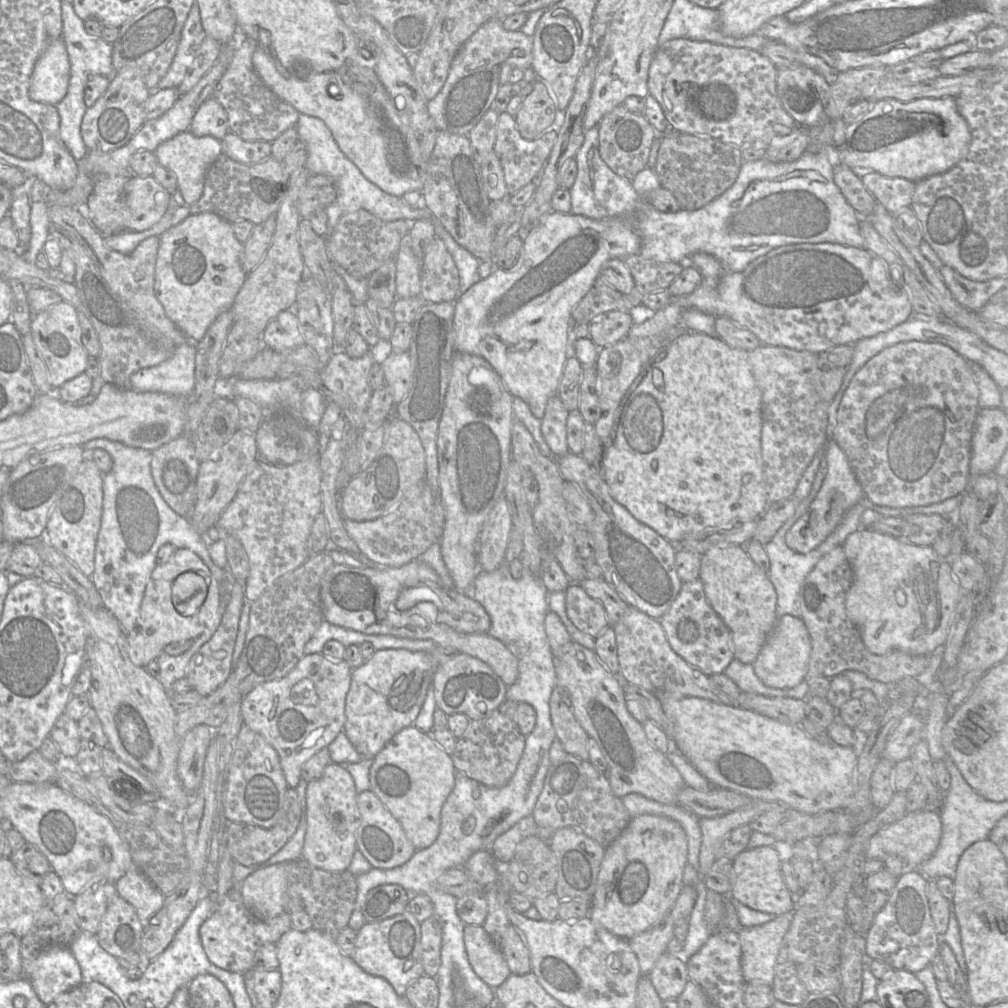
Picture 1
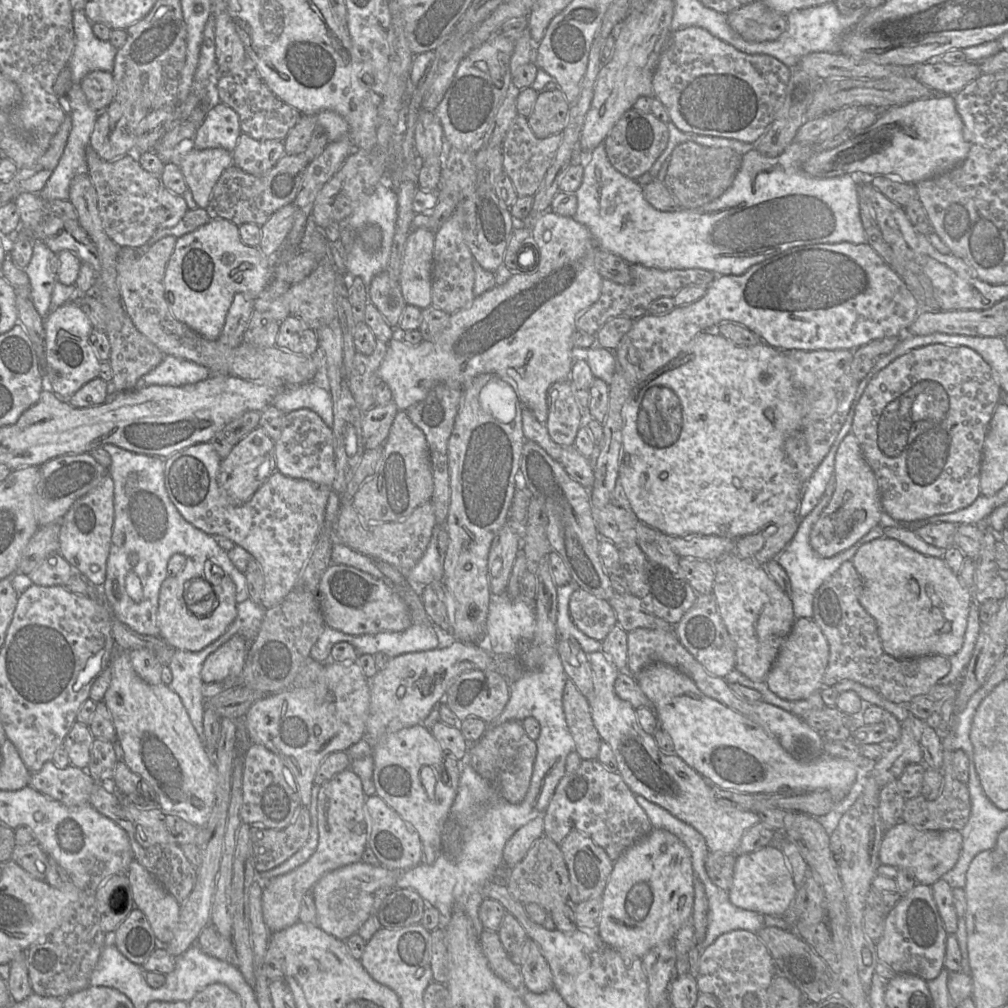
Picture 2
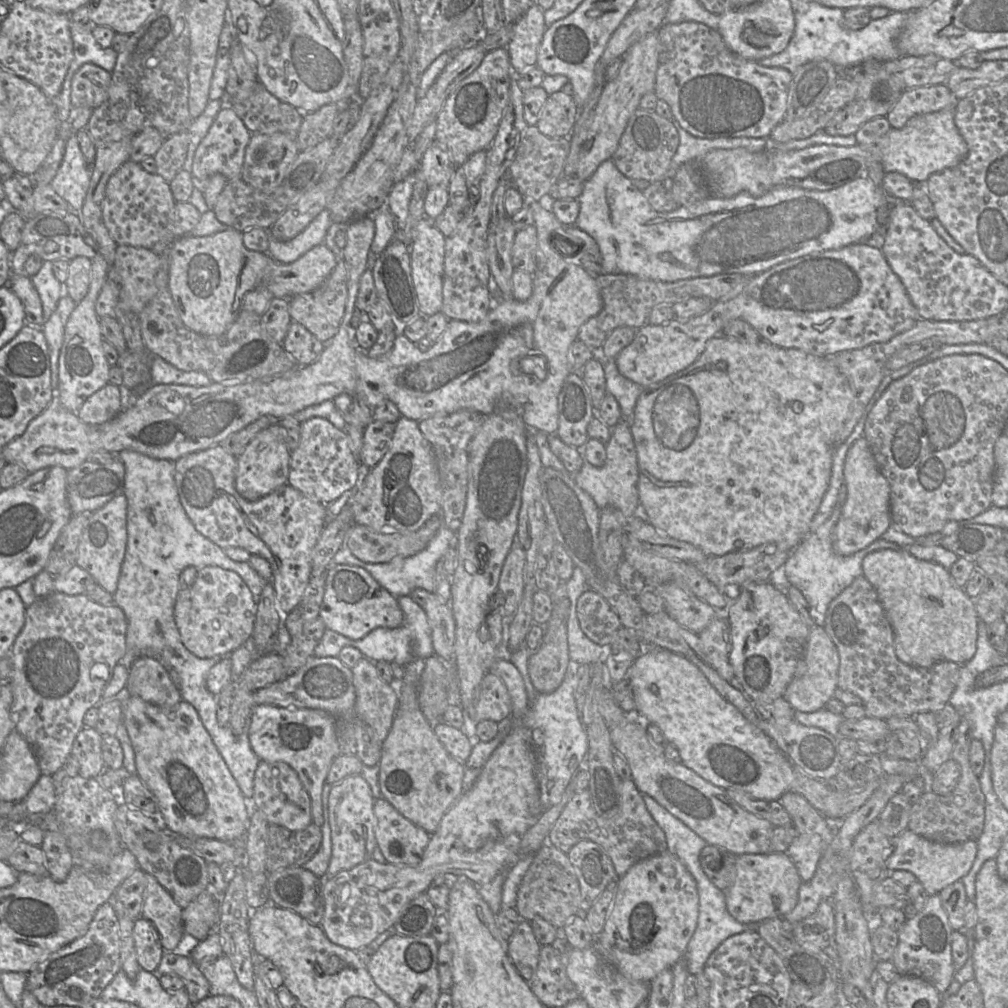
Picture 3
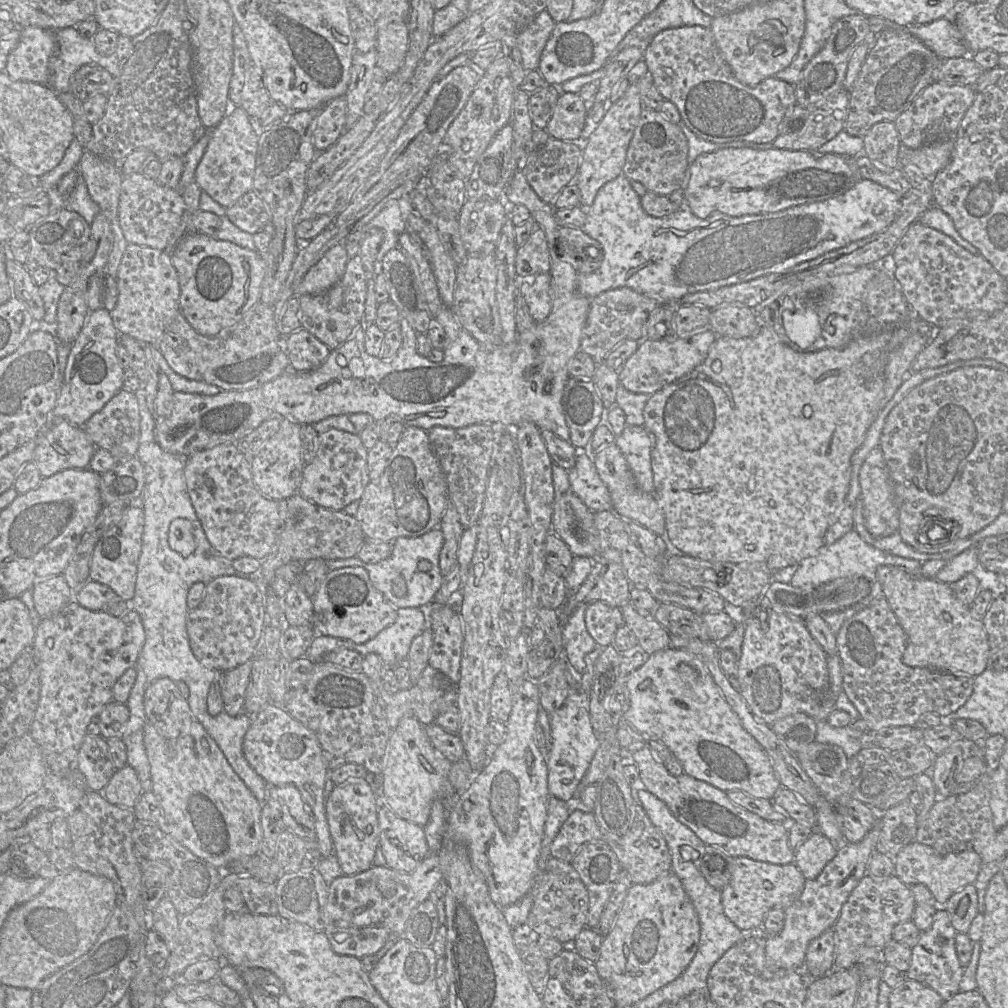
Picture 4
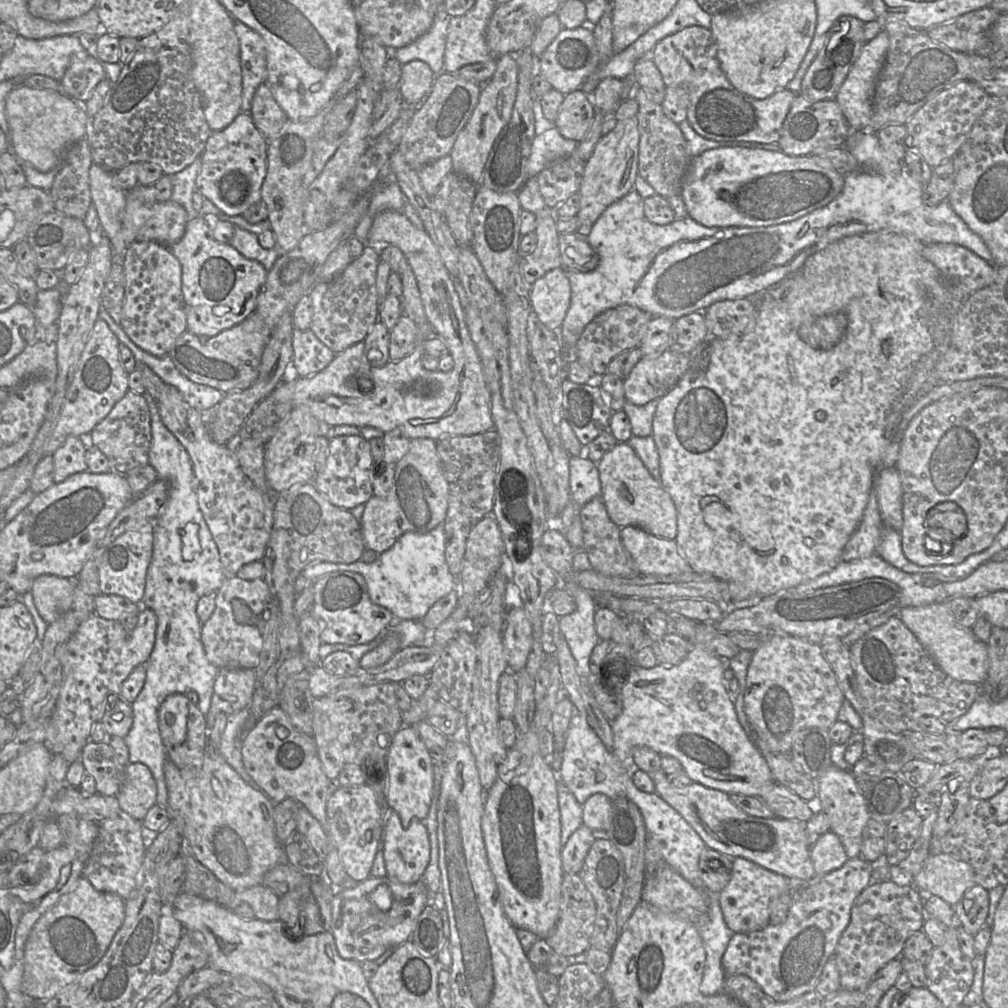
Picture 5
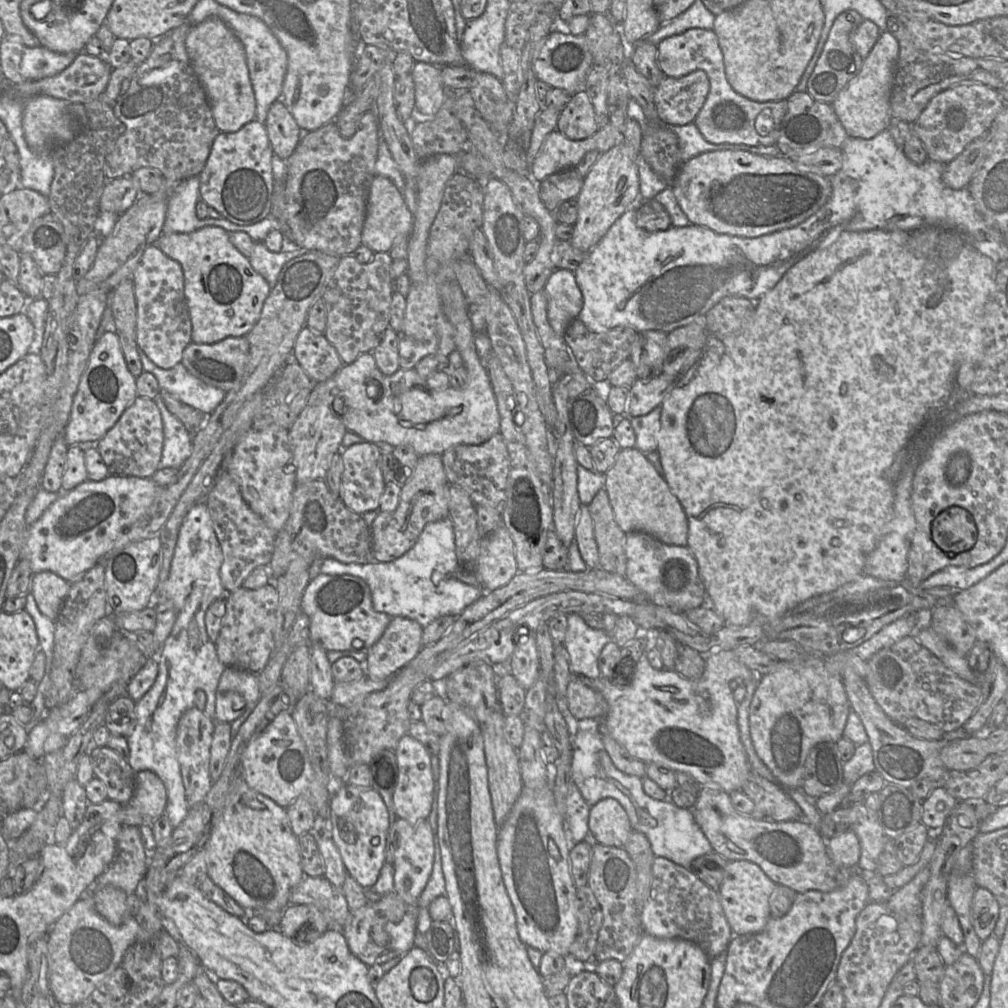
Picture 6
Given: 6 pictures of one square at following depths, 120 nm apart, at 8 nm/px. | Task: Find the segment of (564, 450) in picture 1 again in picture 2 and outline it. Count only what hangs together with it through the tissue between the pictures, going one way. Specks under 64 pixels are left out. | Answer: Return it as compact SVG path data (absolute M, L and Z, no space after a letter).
M569 380L554 383L547 391L546 428L551 439L561 447L574 445L577 432L586 420Z

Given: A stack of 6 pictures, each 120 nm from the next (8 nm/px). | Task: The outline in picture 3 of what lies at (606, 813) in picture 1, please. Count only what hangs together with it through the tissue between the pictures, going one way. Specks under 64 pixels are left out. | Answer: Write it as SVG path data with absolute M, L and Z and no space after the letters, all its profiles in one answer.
M622 780L621 806L617 815L605 819L598 816L591 802L589 789L577 793L564 807L548 834L548 841L564 853L581 840L602 846L611 858L618 877L626 874L638 861L668 850L663 830L648 812L633 780Z

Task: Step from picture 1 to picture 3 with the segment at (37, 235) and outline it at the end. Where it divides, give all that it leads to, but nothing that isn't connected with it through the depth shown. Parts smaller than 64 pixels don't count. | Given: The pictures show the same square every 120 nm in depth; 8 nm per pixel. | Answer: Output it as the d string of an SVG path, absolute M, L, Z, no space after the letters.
M43 261L41 269L31 277L31 281L41 299L45 322L56 309L60 298L68 294L65 291L64 283L61 283L54 276L53 265L50 261Z

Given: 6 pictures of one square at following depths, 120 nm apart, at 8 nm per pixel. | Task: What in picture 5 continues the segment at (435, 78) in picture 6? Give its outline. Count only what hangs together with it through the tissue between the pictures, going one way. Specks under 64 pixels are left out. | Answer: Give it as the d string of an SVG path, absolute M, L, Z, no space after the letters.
M413 60L402 65L398 89L408 108L418 107L429 94L435 73L423 61Z

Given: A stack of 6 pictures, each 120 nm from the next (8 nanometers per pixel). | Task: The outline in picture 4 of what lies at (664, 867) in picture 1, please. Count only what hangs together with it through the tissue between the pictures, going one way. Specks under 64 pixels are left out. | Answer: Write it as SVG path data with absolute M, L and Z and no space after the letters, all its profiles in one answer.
M669 871L649 884L631 886L612 930L603 936L600 957L595 966L615 1006L631 1006L678 978L694 958L699 941L700 923L695 907L681 880Z

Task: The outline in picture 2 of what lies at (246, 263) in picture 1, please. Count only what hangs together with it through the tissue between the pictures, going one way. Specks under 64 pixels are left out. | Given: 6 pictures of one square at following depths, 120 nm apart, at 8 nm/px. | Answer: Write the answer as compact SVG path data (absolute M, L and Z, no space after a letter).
M289 203L274 212L266 223L261 225L261 241L258 248L267 257L275 256L290 232L294 221L295 205Z

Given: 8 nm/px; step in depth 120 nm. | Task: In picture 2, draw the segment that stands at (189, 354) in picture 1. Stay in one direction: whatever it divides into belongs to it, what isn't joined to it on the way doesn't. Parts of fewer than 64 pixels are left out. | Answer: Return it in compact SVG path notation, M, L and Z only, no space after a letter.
M165 355L161 363L141 378L144 385L184 386L196 384L212 376L208 368L172 355Z

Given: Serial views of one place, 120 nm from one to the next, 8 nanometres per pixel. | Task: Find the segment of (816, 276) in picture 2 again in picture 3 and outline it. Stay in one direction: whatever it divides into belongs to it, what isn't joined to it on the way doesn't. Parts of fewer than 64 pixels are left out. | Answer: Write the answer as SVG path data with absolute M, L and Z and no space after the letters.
M865 242L855 243L841 249L815 252L777 264L762 273L752 276L748 285L736 297L725 301L713 302L707 312L686 322L679 322L676 319L673 319L662 325L653 325L650 323L645 324L636 330L633 341L628 346L623 348L615 358L618 370L624 377L644 388L678 377L679 375L684 374L684 371L695 363L699 356L704 352L707 342L710 339L719 334L723 334L722 331L725 325L728 322L737 319L747 322L758 332L762 340L765 340L775 346L785 349L797 349L816 356L827 356L841 351L861 349L874 343L888 342L895 336L914 327L920 317L900 278L894 273L888 264L882 249L878 249Z

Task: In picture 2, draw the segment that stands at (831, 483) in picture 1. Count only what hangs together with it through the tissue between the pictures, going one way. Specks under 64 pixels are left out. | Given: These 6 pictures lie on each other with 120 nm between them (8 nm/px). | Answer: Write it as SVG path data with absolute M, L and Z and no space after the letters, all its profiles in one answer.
M854 435L843 439L835 456L835 489L820 517L812 526L809 543L822 557L832 557L856 544L872 528L880 525L880 493L876 477L864 458Z

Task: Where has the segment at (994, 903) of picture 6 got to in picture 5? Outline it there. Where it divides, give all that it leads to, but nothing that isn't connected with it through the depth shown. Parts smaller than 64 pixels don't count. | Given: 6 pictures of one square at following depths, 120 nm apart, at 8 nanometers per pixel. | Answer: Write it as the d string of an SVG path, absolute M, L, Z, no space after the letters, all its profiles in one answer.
M974 885L952 907L964 929L974 936L986 924L989 905L988 891L980 885Z

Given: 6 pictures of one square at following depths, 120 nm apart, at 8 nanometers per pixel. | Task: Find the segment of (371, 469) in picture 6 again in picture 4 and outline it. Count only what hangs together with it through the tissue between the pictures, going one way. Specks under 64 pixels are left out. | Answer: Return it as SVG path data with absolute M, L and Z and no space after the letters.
M336 428L319 433L315 456L309 464L305 465L297 493L324 508L342 511L350 503L361 499L370 482L367 453L368 450L358 434Z

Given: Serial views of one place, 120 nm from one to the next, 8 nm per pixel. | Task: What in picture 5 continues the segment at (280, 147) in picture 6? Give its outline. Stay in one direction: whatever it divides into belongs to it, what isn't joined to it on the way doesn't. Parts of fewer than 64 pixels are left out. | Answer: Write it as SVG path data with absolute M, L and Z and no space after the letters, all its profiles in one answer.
M266 83L260 84L255 91L249 113L255 126L267 141L276 137L289 120Z

